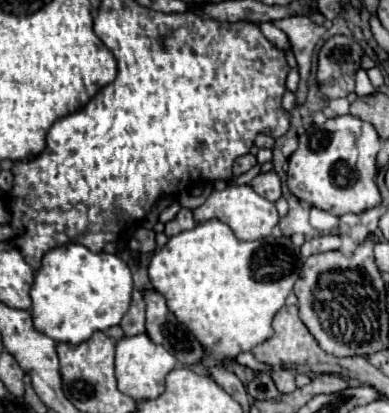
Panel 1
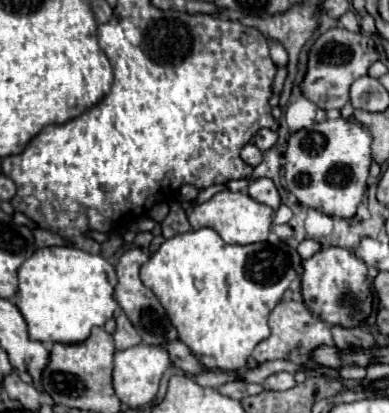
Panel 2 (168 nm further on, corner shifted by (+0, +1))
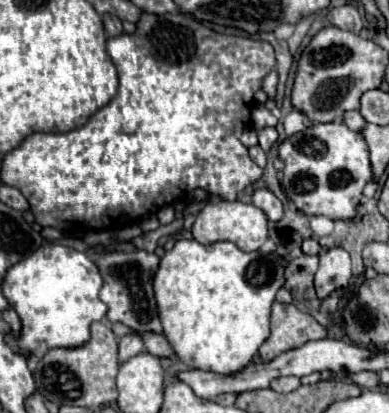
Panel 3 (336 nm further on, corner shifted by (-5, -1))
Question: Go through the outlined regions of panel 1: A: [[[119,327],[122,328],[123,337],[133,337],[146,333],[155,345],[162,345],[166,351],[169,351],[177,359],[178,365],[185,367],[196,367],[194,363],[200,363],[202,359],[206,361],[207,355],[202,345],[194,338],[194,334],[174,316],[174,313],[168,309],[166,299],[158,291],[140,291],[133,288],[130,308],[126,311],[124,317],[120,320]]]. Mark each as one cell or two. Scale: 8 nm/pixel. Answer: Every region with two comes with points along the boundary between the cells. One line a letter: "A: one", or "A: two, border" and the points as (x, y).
A: two, border (141, 291), (141, 297), (144, 302), (145, 332)

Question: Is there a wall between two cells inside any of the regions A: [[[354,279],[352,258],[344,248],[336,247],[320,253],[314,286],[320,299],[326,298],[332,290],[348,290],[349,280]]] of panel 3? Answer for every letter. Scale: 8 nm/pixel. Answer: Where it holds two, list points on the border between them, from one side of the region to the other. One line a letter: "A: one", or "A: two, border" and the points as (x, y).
A: one

